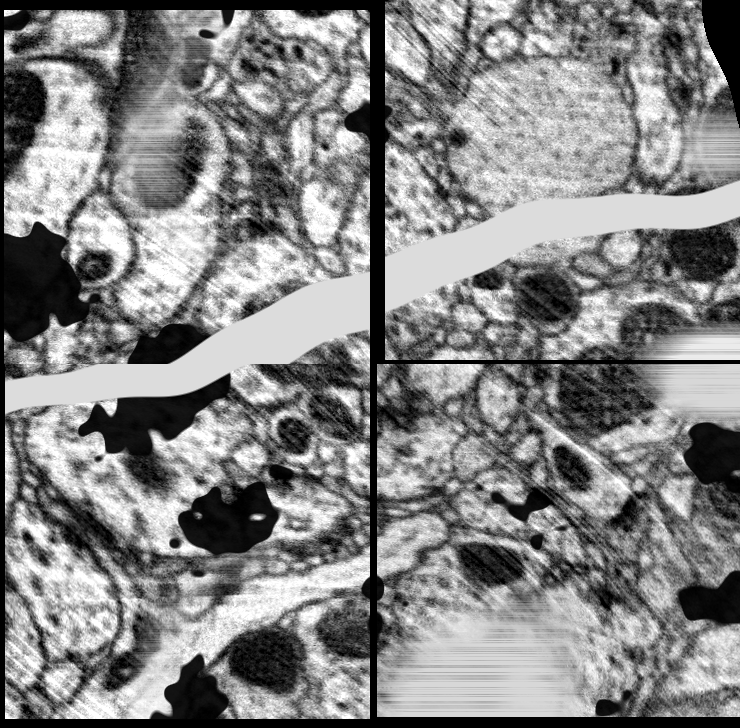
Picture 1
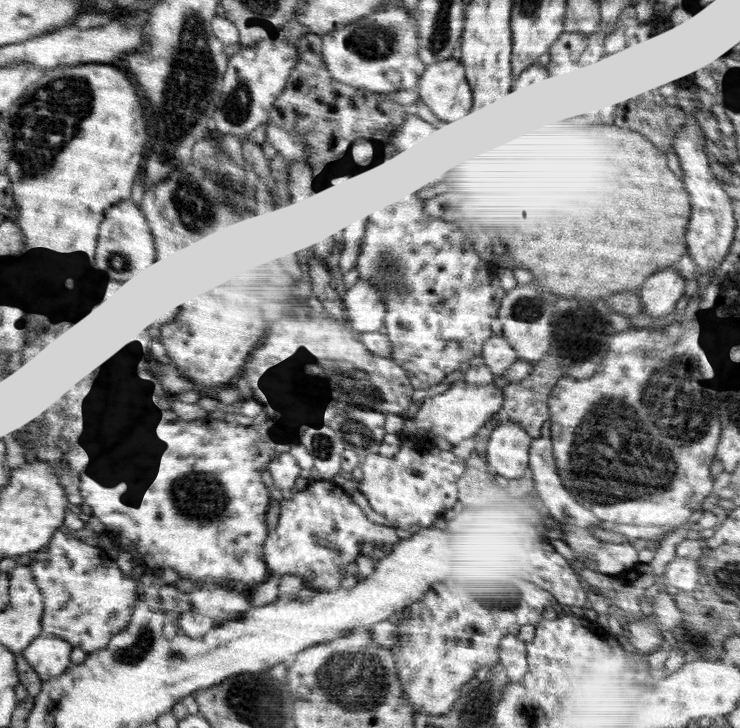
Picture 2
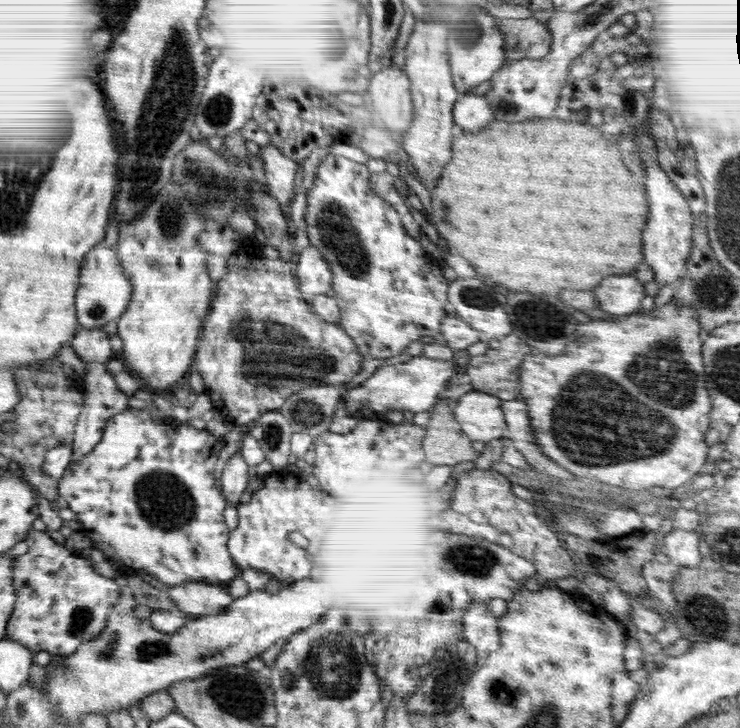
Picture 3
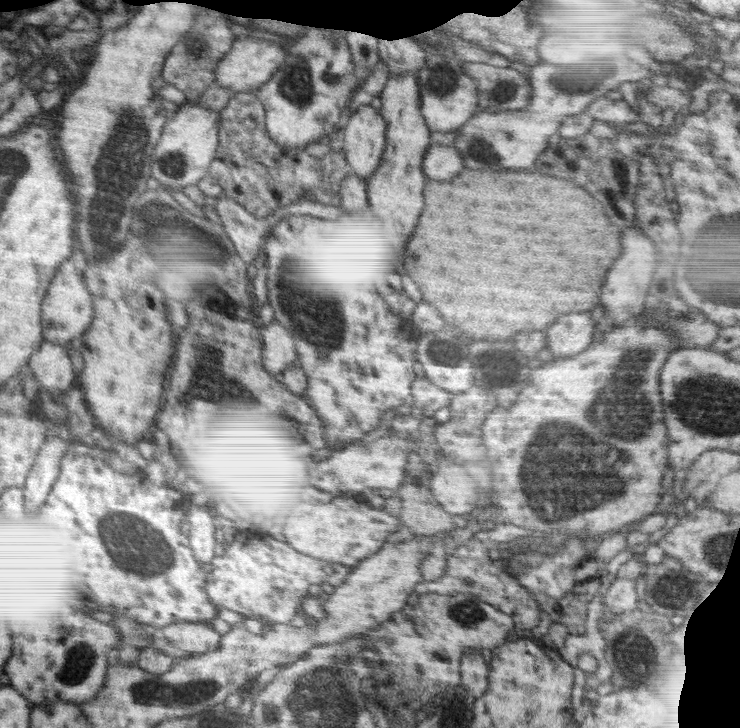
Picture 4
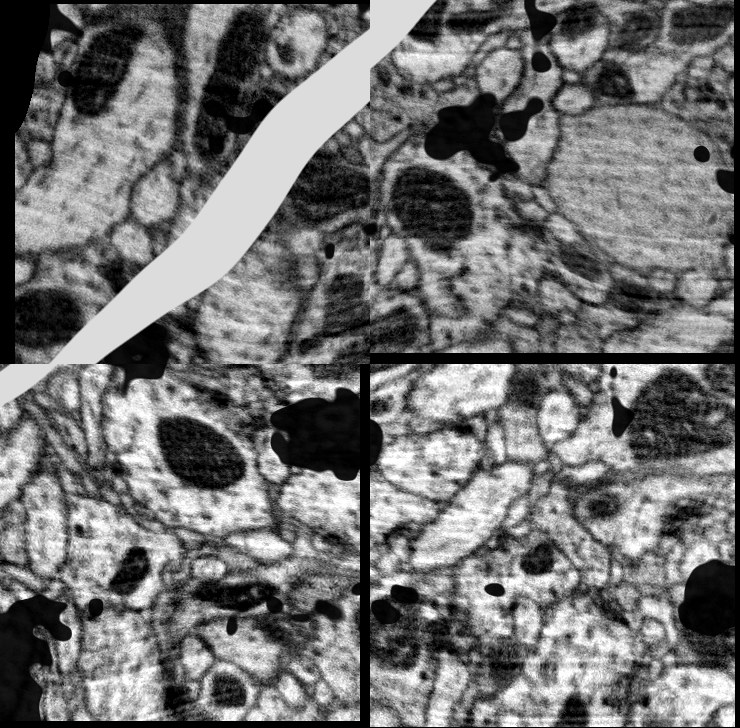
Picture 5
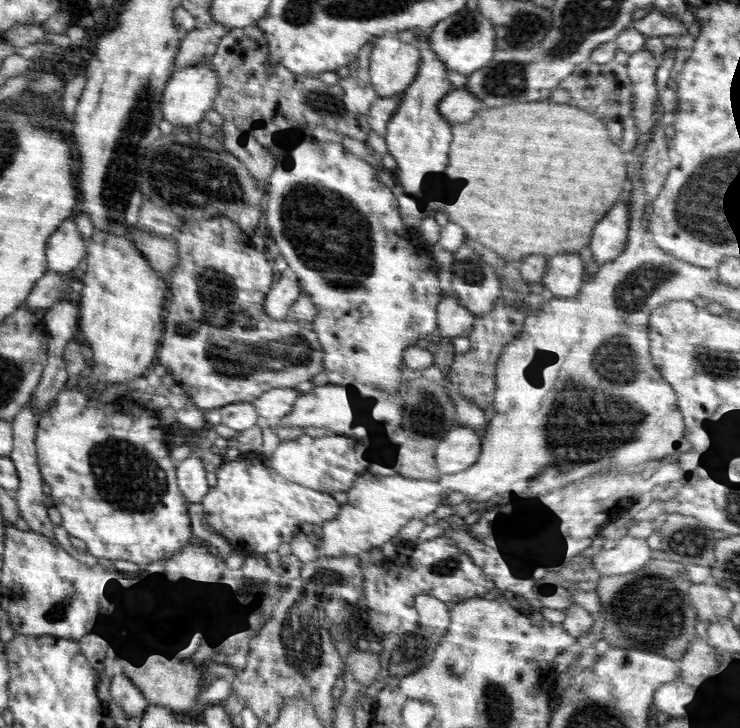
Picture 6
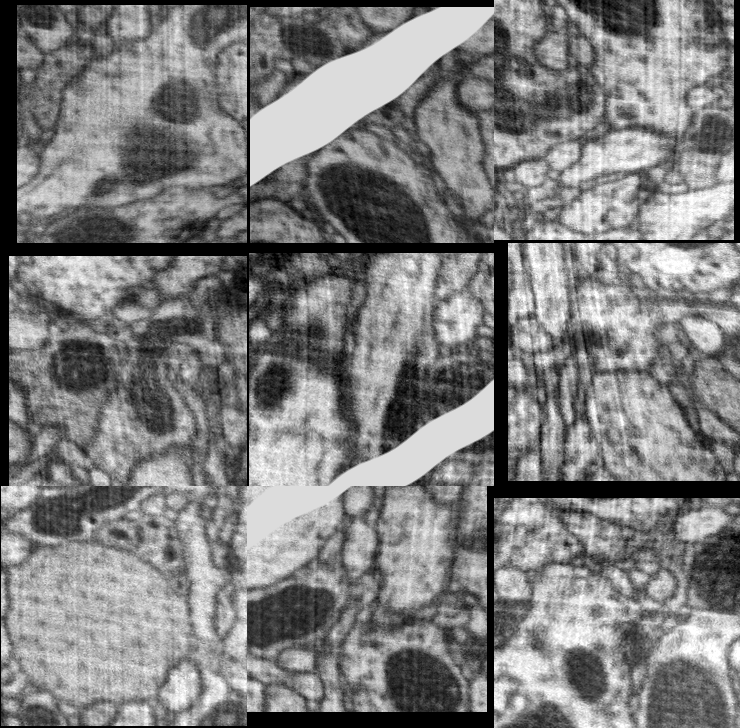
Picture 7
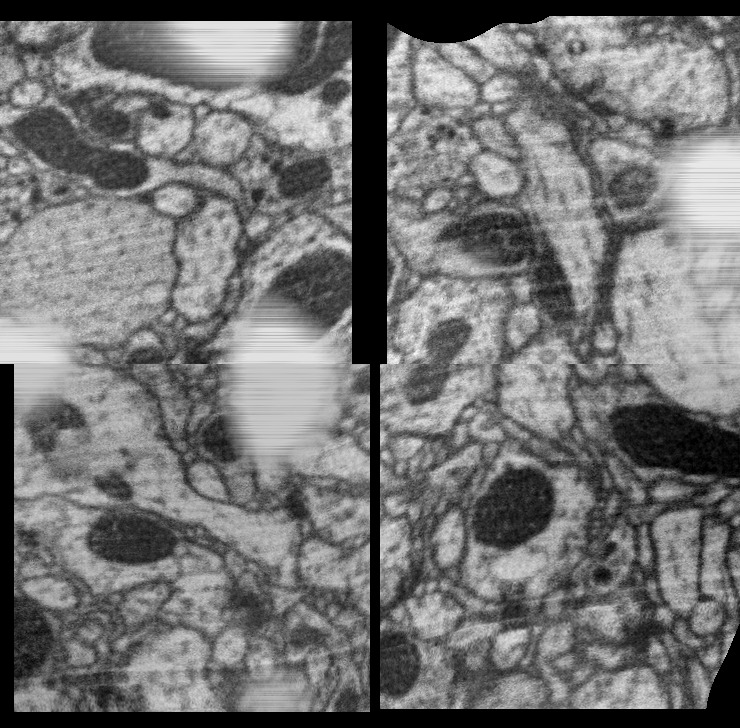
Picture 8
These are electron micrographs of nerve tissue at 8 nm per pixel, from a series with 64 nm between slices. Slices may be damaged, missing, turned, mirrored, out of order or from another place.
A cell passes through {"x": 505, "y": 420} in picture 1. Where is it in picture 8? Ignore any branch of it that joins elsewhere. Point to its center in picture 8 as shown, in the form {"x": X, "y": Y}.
{"x": 203, "y": 478}

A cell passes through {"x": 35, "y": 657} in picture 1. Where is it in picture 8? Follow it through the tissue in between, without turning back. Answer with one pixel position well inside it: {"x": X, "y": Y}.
{"x": 676, "y": 535}

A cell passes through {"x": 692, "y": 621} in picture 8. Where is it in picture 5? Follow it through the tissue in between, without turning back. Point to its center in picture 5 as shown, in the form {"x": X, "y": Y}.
{"x": 13, "y": 549}

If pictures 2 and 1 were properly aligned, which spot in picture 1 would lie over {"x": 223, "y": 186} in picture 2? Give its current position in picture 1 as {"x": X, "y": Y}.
{"x": 189, "y": 149}

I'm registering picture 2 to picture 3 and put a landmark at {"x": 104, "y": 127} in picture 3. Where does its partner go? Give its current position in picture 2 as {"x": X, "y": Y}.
{"x": 125, "y": 109}

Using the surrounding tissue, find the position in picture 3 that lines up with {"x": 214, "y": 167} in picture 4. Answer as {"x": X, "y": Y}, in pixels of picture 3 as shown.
{"x": 253, "y": 113}

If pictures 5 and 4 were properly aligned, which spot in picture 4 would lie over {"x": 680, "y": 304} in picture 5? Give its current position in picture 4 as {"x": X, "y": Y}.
{"x": 547, "y": 362}

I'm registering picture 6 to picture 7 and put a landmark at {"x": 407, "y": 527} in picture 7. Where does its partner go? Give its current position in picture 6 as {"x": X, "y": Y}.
{"x": 112, "y": 294}

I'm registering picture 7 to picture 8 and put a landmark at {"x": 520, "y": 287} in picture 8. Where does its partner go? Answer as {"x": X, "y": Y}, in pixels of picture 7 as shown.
{"x": 447, "y": 475}

